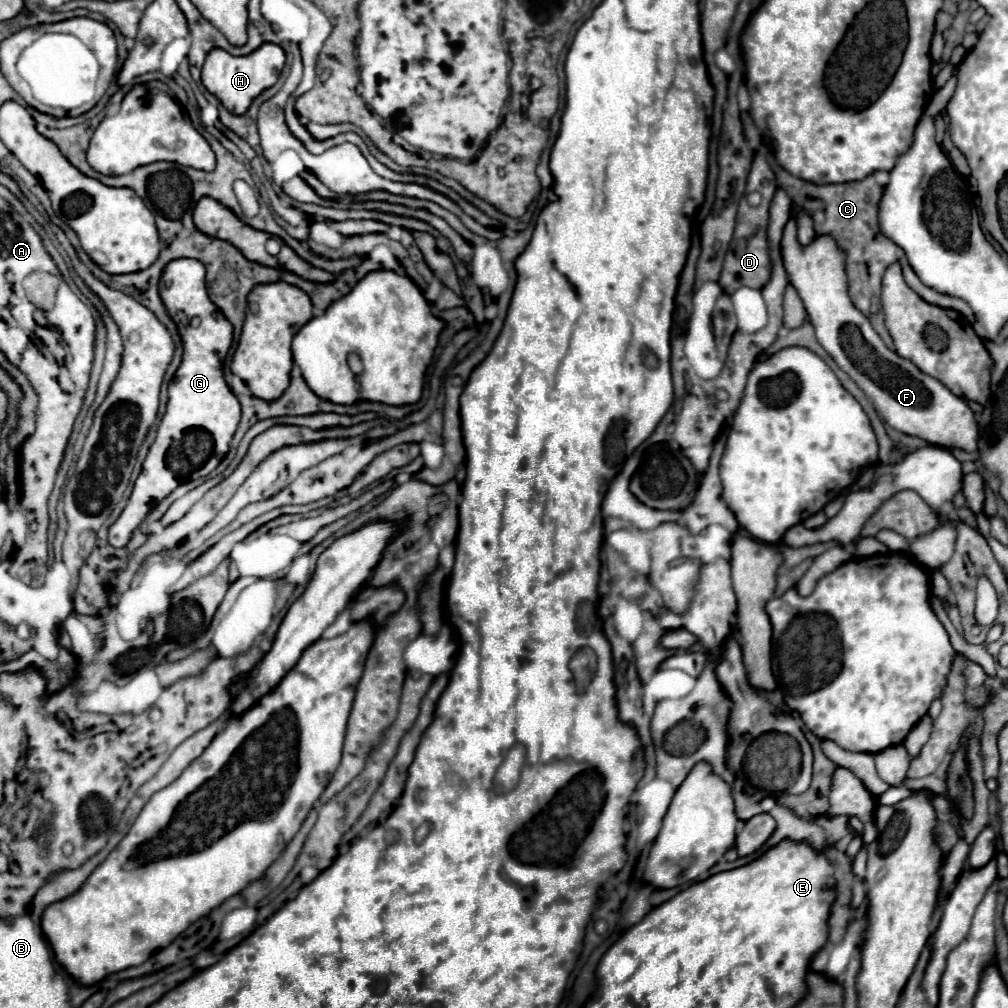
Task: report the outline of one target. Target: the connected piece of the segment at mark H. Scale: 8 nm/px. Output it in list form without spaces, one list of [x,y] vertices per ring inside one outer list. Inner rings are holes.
[[[270,42],[262,44],[252,54],[238,56],[238,58],[228,54],[222,48],[214,48],[206,56],[206,62],[202,66],[202,84],[206,86],[206,90],[210,94],[214,94],[224,104],[224,108],[230,114],[244,114],[260,92],[264,92],[266,88],[276,84],[282,68],[284,68],[284,60],[286,60],[284,50],[278,44],[270,44]]]

